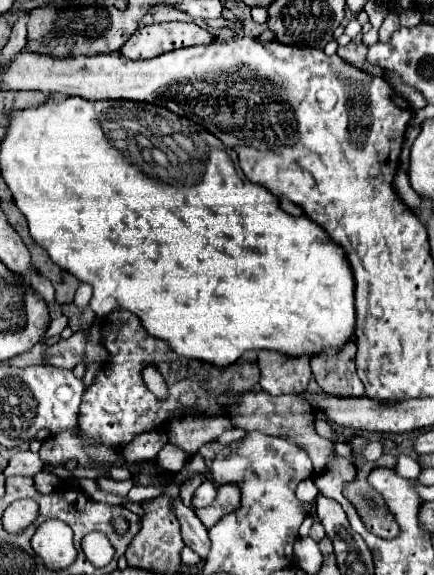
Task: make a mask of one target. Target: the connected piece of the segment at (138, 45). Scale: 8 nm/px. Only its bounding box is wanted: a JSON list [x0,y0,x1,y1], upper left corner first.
[121,22,217,60]

